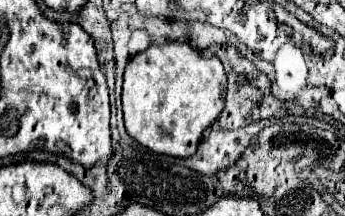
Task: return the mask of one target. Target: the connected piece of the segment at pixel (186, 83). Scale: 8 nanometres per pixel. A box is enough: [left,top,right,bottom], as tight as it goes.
[122,41,226,157]

